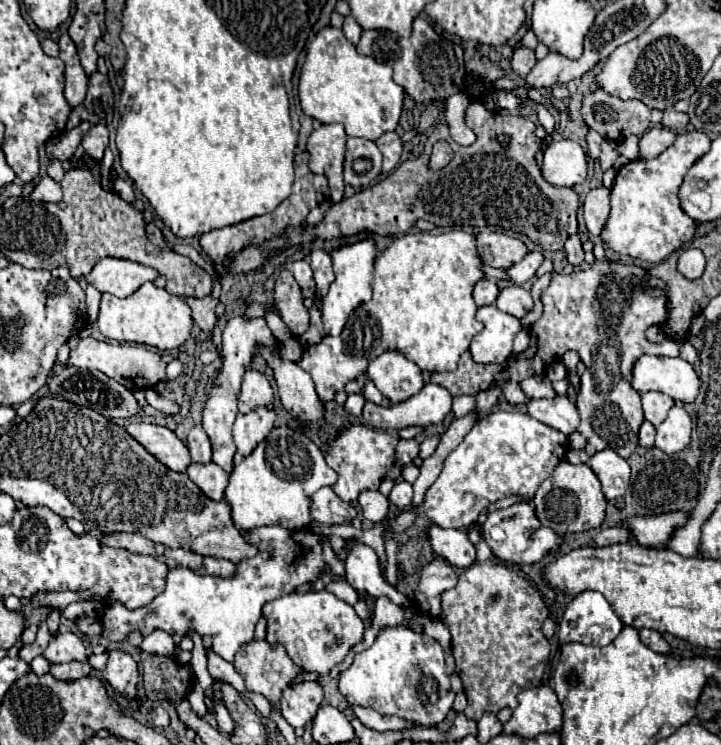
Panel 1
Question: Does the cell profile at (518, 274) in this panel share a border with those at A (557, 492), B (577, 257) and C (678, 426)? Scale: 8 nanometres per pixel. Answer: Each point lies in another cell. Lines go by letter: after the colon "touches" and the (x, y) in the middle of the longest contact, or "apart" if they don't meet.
A: apart
B: apart
C: apart

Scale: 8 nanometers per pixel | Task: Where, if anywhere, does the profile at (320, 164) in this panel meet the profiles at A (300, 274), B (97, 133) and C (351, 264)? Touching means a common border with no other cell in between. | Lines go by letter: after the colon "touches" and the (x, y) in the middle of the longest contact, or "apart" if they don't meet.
A: apart
B: apart
C: apart

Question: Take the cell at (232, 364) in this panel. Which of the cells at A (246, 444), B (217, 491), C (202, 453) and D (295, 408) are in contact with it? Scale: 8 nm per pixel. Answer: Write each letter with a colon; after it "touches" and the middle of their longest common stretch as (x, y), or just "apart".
A: touches (232, 433)
B: touches (221, 467)
C: touches (208, 439)
D: touches (264, 343)

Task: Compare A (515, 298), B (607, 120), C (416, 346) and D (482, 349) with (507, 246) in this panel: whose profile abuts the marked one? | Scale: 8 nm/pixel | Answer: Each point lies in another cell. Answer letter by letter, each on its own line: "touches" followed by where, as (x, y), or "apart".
A: apart
B: apart
C: touches (477, 249)
D: apart

